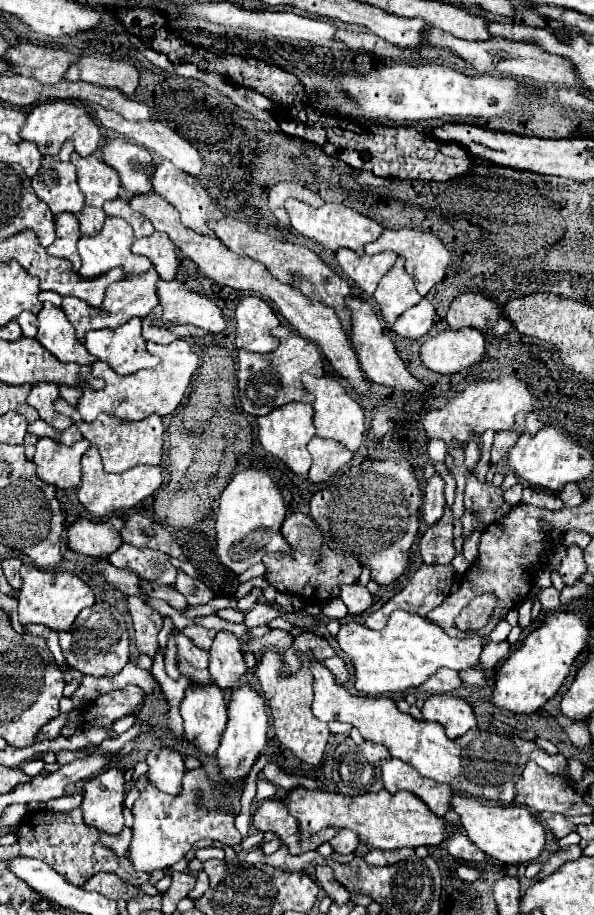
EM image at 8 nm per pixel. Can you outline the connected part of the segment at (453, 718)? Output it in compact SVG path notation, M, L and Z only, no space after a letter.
M430 695L424 701L422 715L428 721L440 723L450 739L458 739L468 729L476 727L476 715L462 697Z

